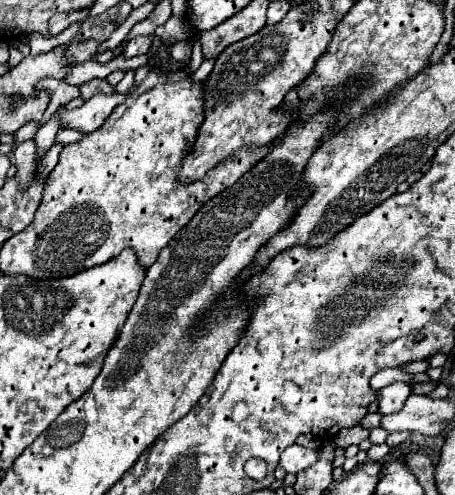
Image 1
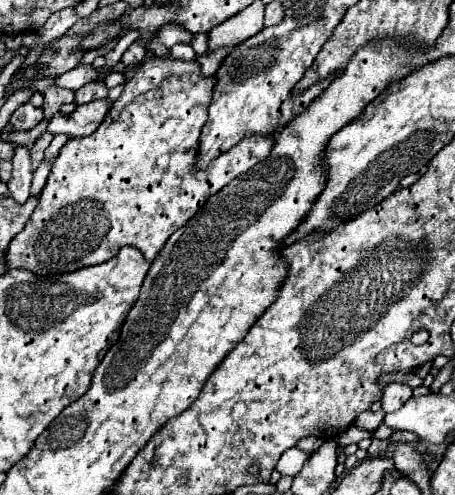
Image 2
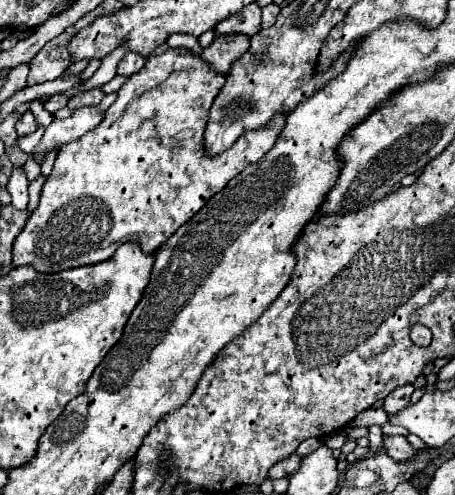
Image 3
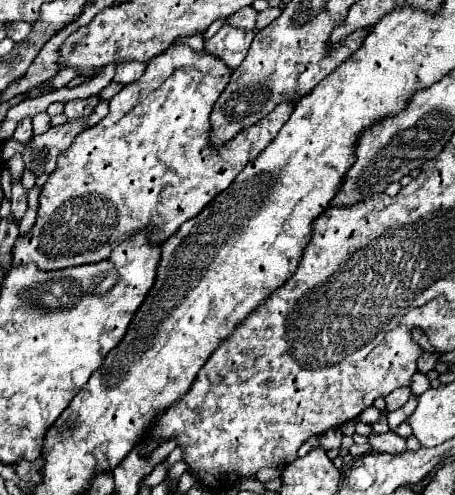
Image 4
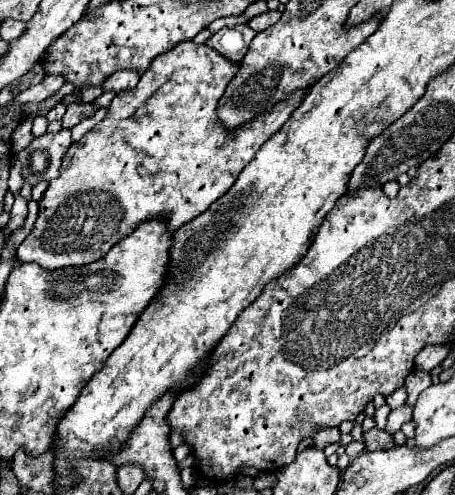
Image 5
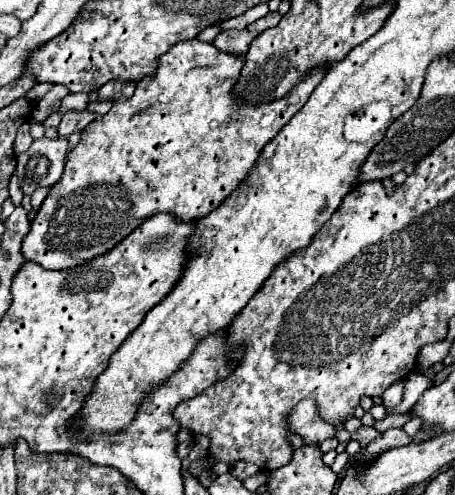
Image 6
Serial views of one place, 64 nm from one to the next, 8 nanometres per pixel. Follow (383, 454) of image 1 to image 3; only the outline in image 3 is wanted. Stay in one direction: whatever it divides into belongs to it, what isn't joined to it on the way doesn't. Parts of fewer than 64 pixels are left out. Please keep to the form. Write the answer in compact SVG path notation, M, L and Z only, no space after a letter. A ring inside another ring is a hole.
M370 426L370 450L380 452L382 450L382 426Z

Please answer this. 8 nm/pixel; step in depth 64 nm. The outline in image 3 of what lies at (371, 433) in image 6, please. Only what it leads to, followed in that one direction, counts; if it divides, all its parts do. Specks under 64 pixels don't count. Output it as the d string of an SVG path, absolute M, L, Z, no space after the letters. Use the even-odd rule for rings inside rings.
M384 436L384 450L394 458L394 460L406 460L414 456L414 448L408 444L404 436Z

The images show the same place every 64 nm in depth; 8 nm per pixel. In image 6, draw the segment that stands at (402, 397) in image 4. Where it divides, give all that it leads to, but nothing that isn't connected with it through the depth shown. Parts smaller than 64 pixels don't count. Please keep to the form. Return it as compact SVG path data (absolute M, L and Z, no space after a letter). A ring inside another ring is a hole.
M398 380L398 382L390 384L390 386L386 388L386 392L382 394L382 404L384 404L388 410L394 408L394 406L398 406L400 400L402 400L402 392L404 392L404 380Z

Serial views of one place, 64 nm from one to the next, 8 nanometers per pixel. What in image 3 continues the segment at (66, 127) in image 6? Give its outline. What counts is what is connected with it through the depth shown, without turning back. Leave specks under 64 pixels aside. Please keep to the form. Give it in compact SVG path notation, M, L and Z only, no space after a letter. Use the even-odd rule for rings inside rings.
M90 90L90 92L82 92L82 94L78 94L78 96L74 96L74 98L70 98L68 100L68 108L74 112L74 110L78 110L78 108L86 108L86 106L96 106L96 104L100 104L100 100L104 98L104 92L102 90Z

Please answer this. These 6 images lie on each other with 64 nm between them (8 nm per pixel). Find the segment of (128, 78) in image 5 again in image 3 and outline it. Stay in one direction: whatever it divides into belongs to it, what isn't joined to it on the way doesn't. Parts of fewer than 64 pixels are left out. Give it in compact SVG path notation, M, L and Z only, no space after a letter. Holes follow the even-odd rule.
M126 52L126 54L124 54L124 58L122 58L122 60L120 60L120 64L118 64L118 74L120 74L120 76L130 78L132 74L140 72L144 64L146 64L144 56L136 56L136 52Z

